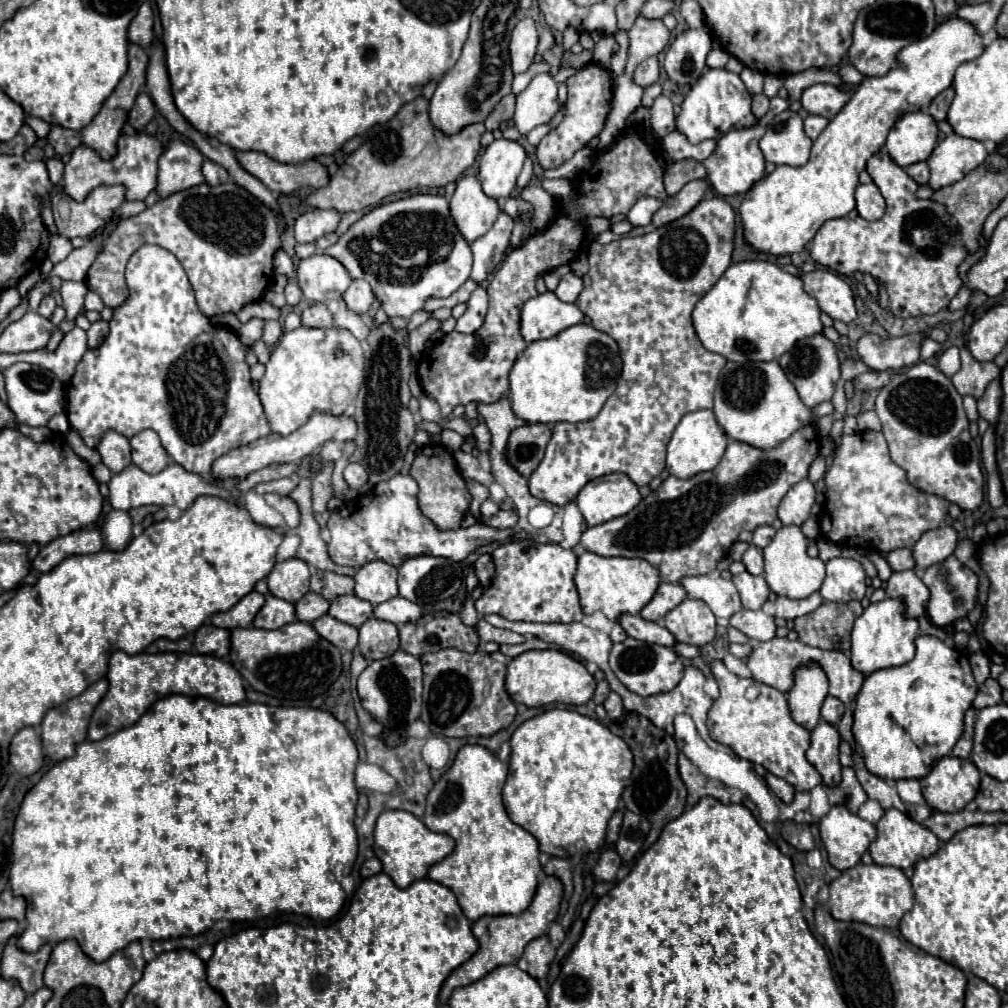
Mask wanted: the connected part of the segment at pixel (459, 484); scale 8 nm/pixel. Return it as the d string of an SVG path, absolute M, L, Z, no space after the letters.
M440 442L422 446L420 452L416 454L410 476L420 486L418 504L420 504L422 514L426 518L430 518L438 530L458 530L460 522L462 522L462 518L464 518L464 514L466 514L466 510L470 506L472 496L470 496L470 492L466 488L466 480L456 470L452 452L448 448L444 448Z

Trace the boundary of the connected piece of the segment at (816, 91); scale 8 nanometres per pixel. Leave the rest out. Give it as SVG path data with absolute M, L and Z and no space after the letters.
M812 84L800 96L802 108L808 114L820 114L826 118L834 118L848 100L850 94L838 90L832 84Z

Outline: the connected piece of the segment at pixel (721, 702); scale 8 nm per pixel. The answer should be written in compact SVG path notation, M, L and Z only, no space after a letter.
M718 660L712 662L712 674L720 686L720 696L714 700L706 722L712 740L730 746L742 760L762 764L768 772L790 782L798 792L818 786L822 776L804 756L810 746L810 732L792 720L786 694L754 678L740 678Z

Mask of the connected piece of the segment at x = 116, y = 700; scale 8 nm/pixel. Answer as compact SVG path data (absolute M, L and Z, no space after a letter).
M122 650L112 652L110 668L108 668L110 688L106 696L96 706L90 726L88 740L102 740L122 728L132 726L138 718L148 710L152 702L164 698L168 694L184 694L184 696L204 696L218 704L238 704L244 702L244 686L242 676L232 668L232 664L194 652L158 652L158 654L126 654Z

